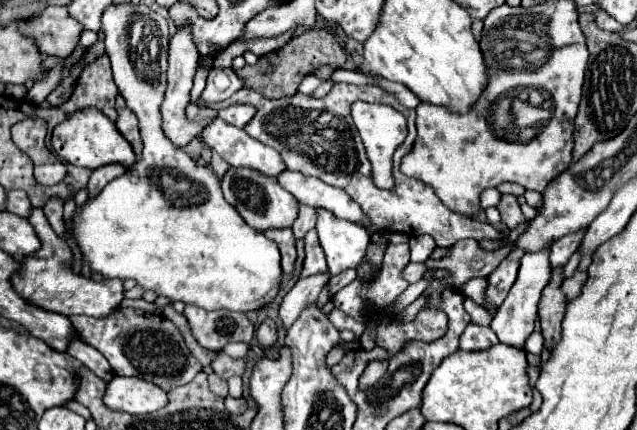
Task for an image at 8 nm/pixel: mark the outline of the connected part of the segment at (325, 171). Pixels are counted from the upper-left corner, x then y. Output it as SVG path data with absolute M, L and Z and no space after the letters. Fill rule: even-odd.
M336 83L330 93L322 99L312 99L310 95L296 93L292 97L282 97L282 99L266 99L264 95L242 87L238 93L234 93L230 99L218 103L205 103L198 99L195 104L198 107L209 107L216 110L226 108L232 103L250 103L258 109L254 119L244 127L244 131L258 139L260 143L274 147L286 167L290 171L298 171L304 175L312 175L322 179L328 185L344 189L360 207L362 211L372 219L374 227L380 229L382 233L406 233L406 235L432 235L438 243L438 247L452 247L460 239L494 239L502 241L504 235L494 229L486 221L476 221L474 217L466 217L460 213L450 211L444 207L444 203L432 193L432 187L428 187L424 181L406 177L400 171L402 157L408 155L414 147L416 139L416 111L402 107L392 95L382 91L380 87L358 87L358 85L348 85L348 83ZM354 101L368 101L368 103L384 103L396 107L406 119L408 119L408 137L402 143L402 147L394 155L394 179L396 179L396 189L394 191L384 191L378 189L372 183L372 171L370 171L370 161L366 159L360 135L356 131L356 125L350 115L350 105Z

